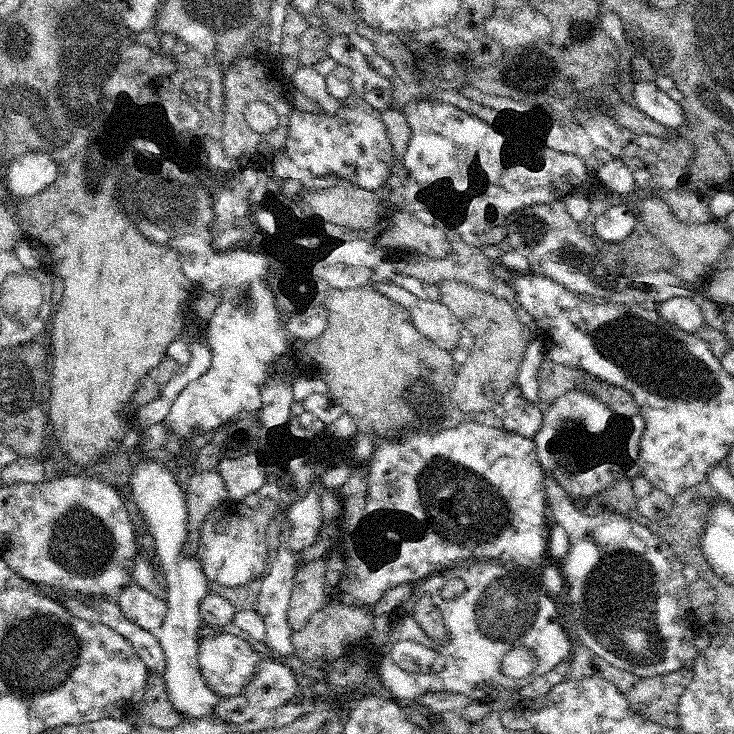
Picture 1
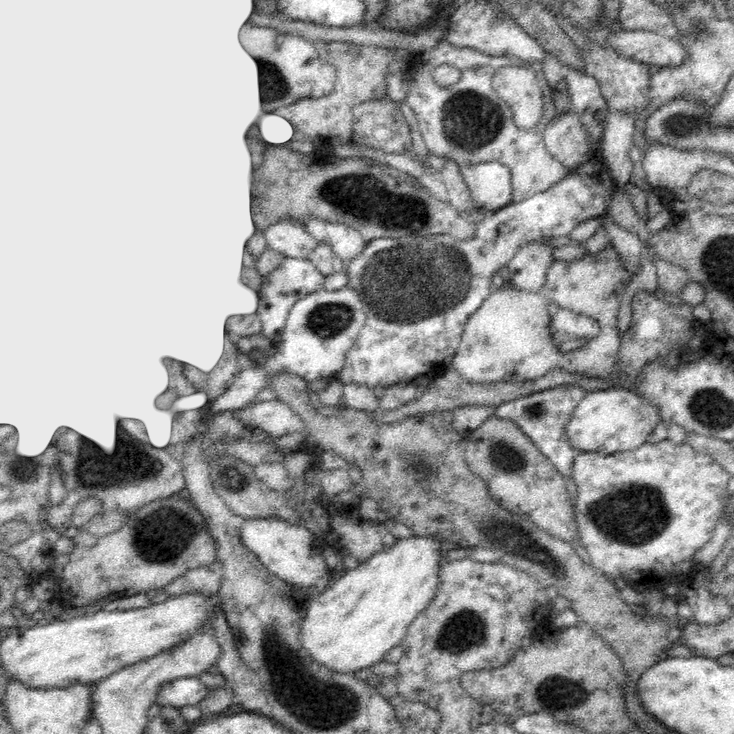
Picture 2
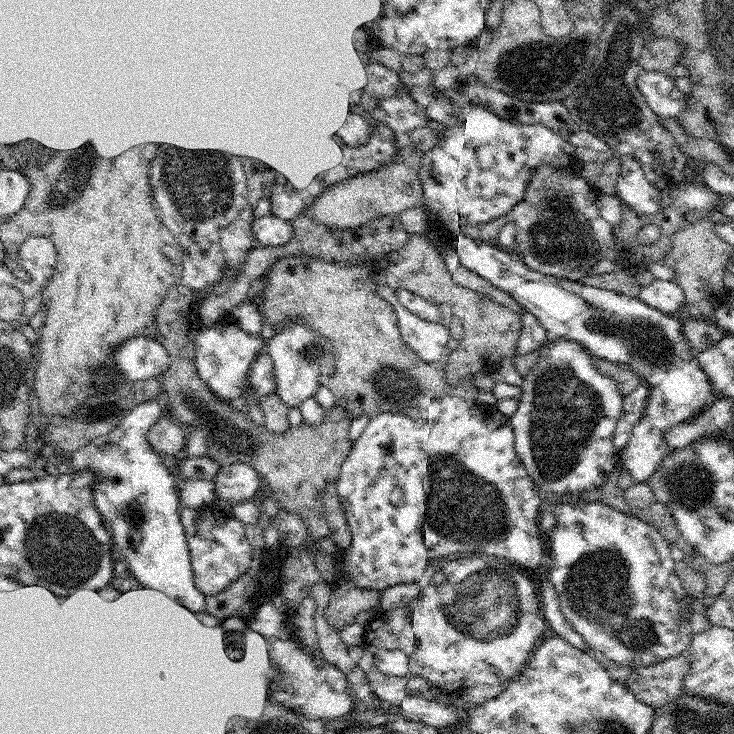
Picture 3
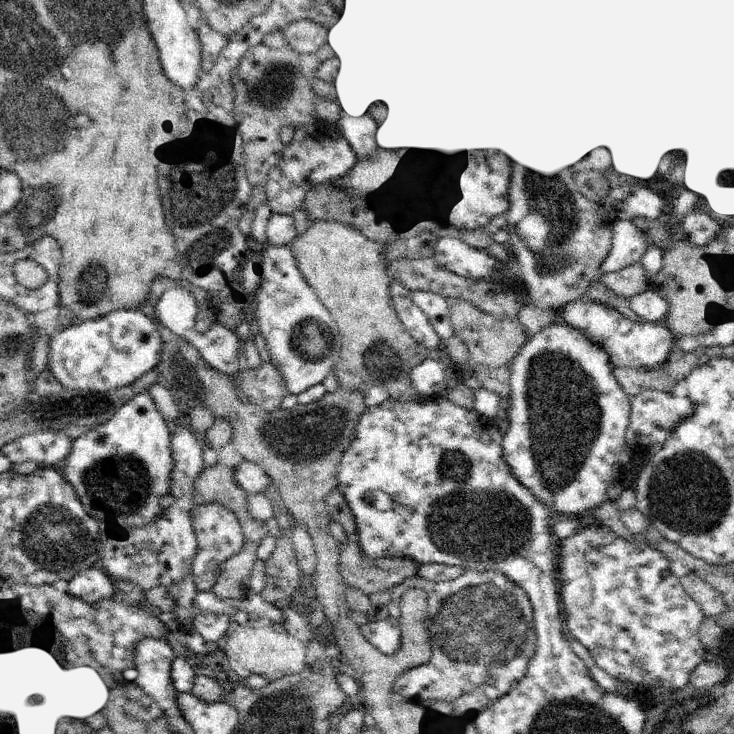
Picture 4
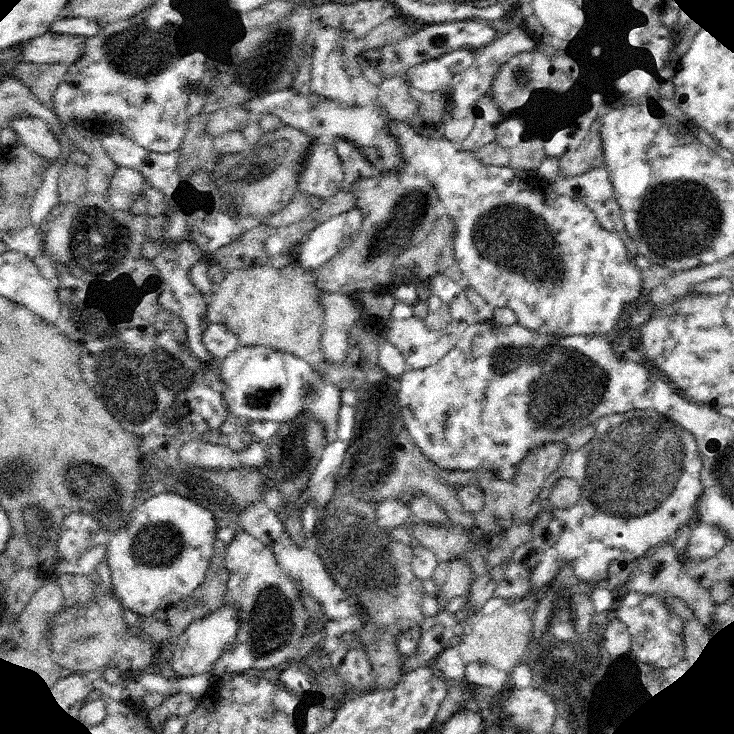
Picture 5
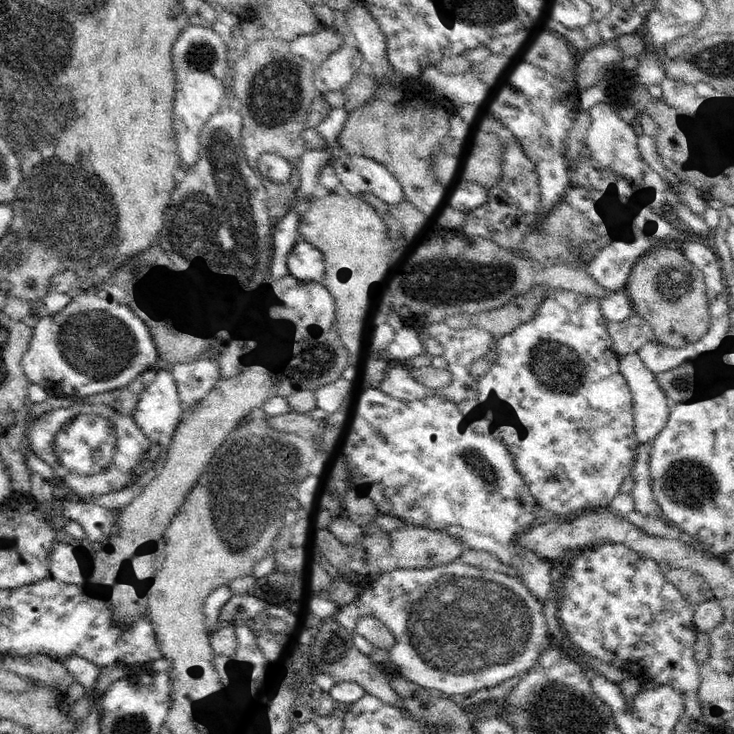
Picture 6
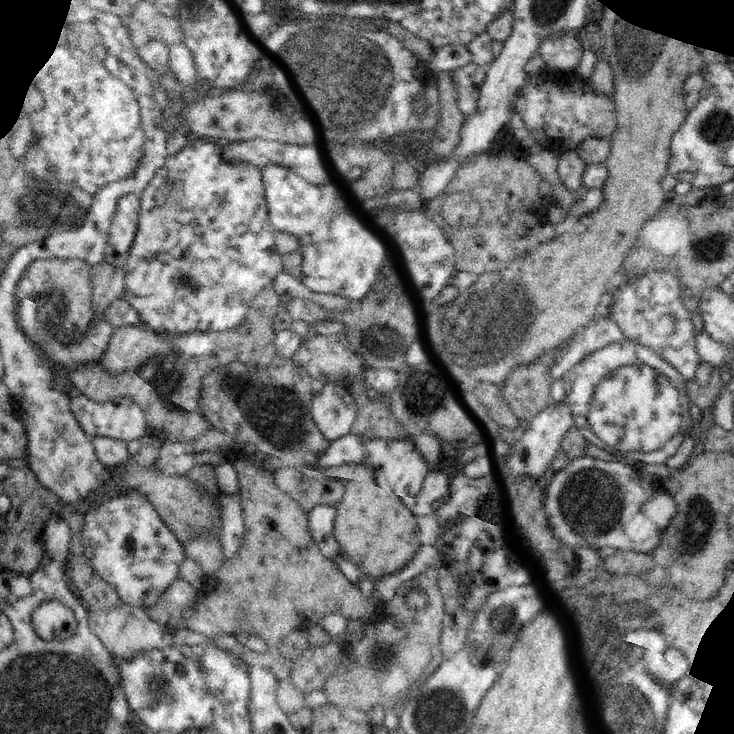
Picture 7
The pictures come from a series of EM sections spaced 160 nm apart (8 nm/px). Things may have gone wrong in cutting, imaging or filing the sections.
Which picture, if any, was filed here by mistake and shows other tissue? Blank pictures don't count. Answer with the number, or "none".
2

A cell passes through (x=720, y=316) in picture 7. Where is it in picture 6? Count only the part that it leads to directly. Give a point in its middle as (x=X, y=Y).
(x=68, y=566)

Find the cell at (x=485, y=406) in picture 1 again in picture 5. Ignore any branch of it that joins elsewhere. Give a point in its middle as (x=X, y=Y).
(x=435, y=255)

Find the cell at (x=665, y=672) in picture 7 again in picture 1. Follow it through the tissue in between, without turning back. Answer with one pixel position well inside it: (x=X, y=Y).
(x=33, y=172)

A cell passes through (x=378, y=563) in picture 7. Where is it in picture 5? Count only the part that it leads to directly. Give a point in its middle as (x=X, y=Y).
(x=279, y=307)

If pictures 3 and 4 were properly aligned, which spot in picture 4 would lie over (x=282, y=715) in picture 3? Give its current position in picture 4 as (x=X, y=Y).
(x=283, y=704)

